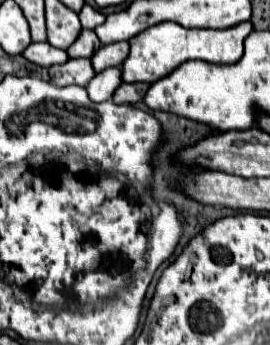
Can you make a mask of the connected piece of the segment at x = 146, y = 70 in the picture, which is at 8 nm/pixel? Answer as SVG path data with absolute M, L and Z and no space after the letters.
M171 21L155 25L129 41L131 53L123 63L123 81L125 83L137 83L137 81L155 83L157 79L169 75L181 63L191 61L191 59L217 63L217 65L237 63L243 55L243 41L251 31L253 31L251 21L243 21L243 23L239 23L231 29L223 29L223 31L185 29L185 27L179 27L179 23L171 23Z

